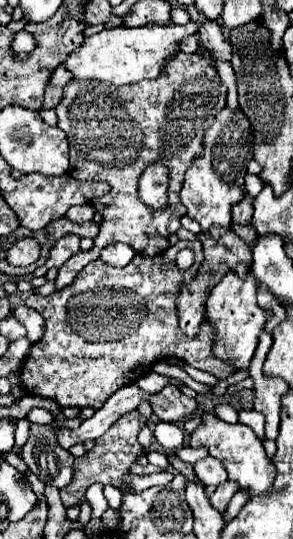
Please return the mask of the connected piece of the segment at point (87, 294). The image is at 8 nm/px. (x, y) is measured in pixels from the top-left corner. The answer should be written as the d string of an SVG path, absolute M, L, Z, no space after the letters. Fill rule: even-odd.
M179 241L156 257L134 255L126 267L112 267L98 259L86 265L70 287L54 295L31 295L26 305L44 317L44 335L30 347L18 371L24 391L54 399L62 407L100 409L114 391L134 383L138 377L150 373L156 361L166 359L180 359L218 379L228 379L236 369L232 363L212 355L212 345L216 343L214 325L204 319L194 339L178 327L176 299L182 287L196 279L202 261L200 241ZM186 247L199 252L198 258L188 271L178 271L174 259Z

